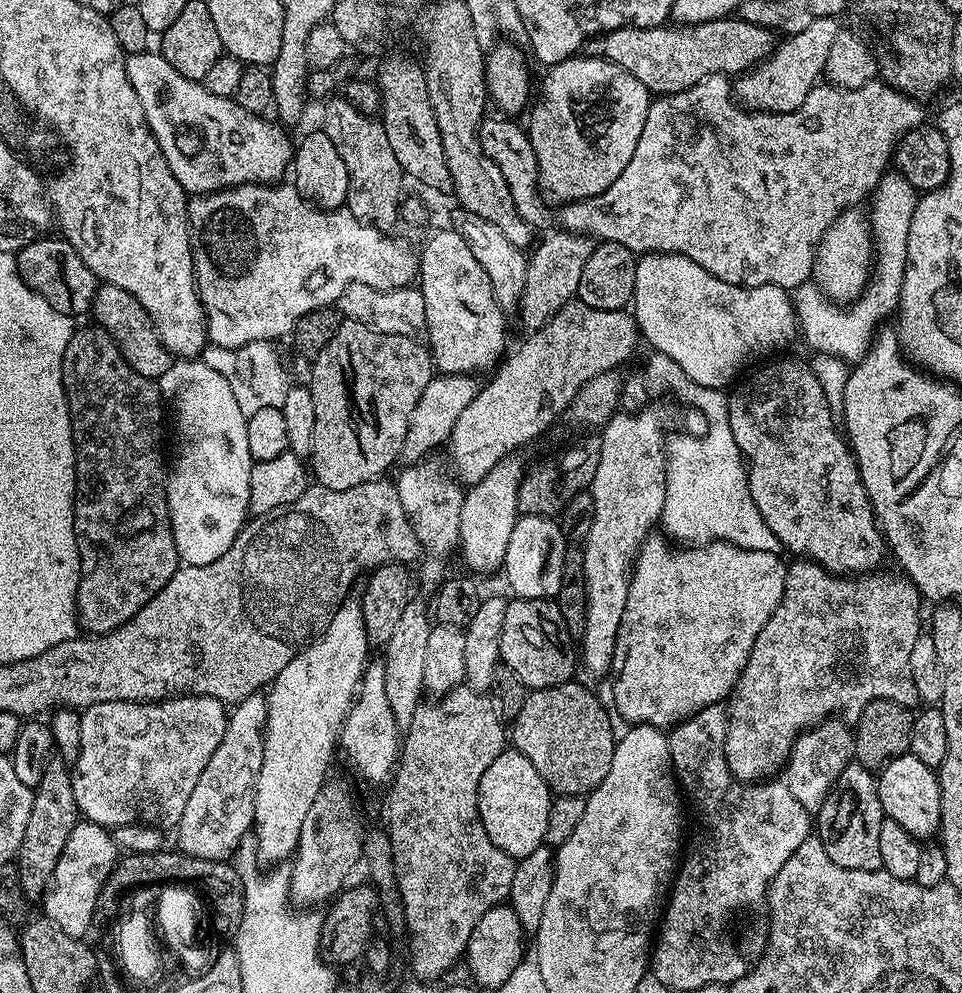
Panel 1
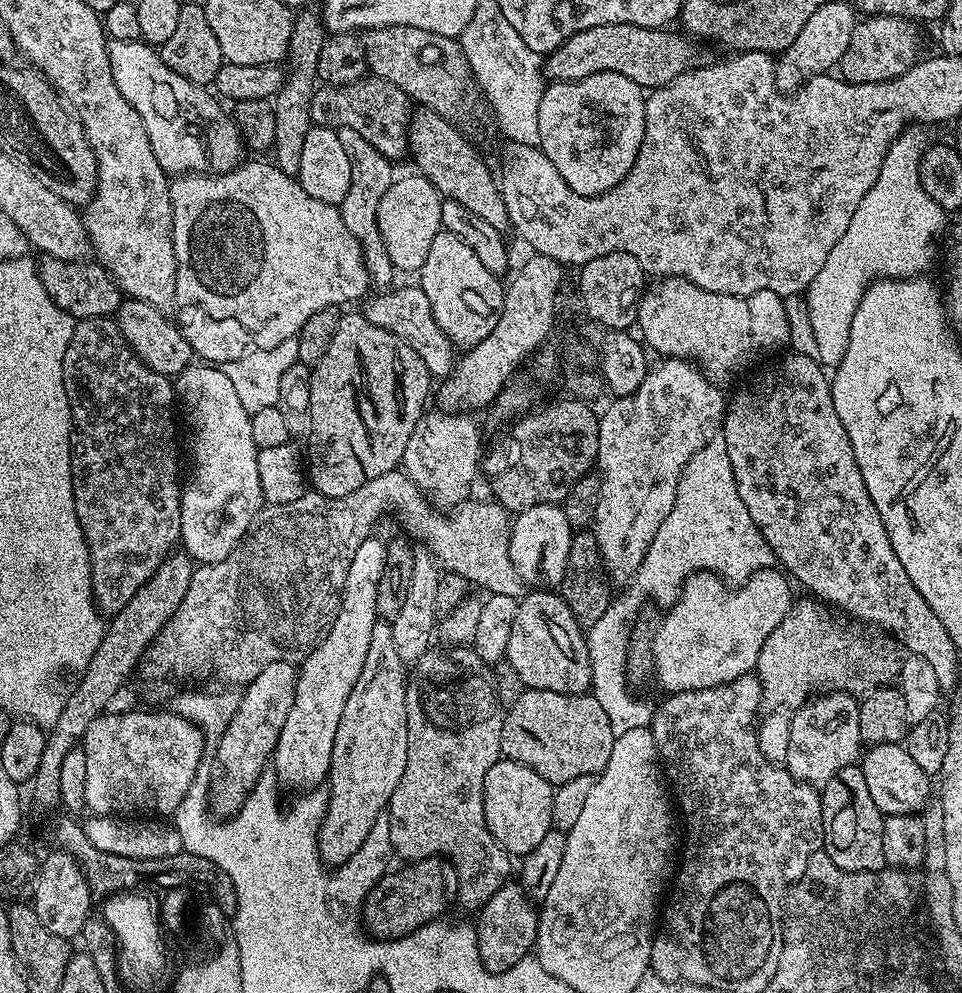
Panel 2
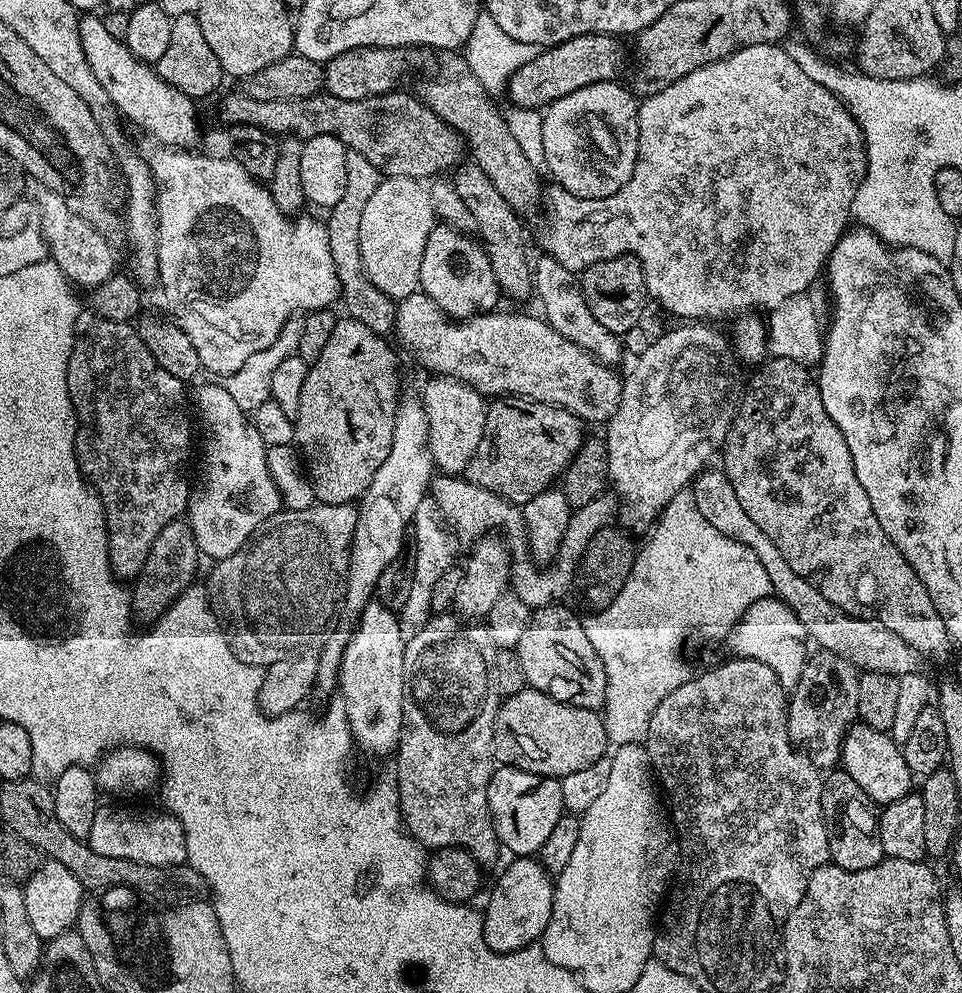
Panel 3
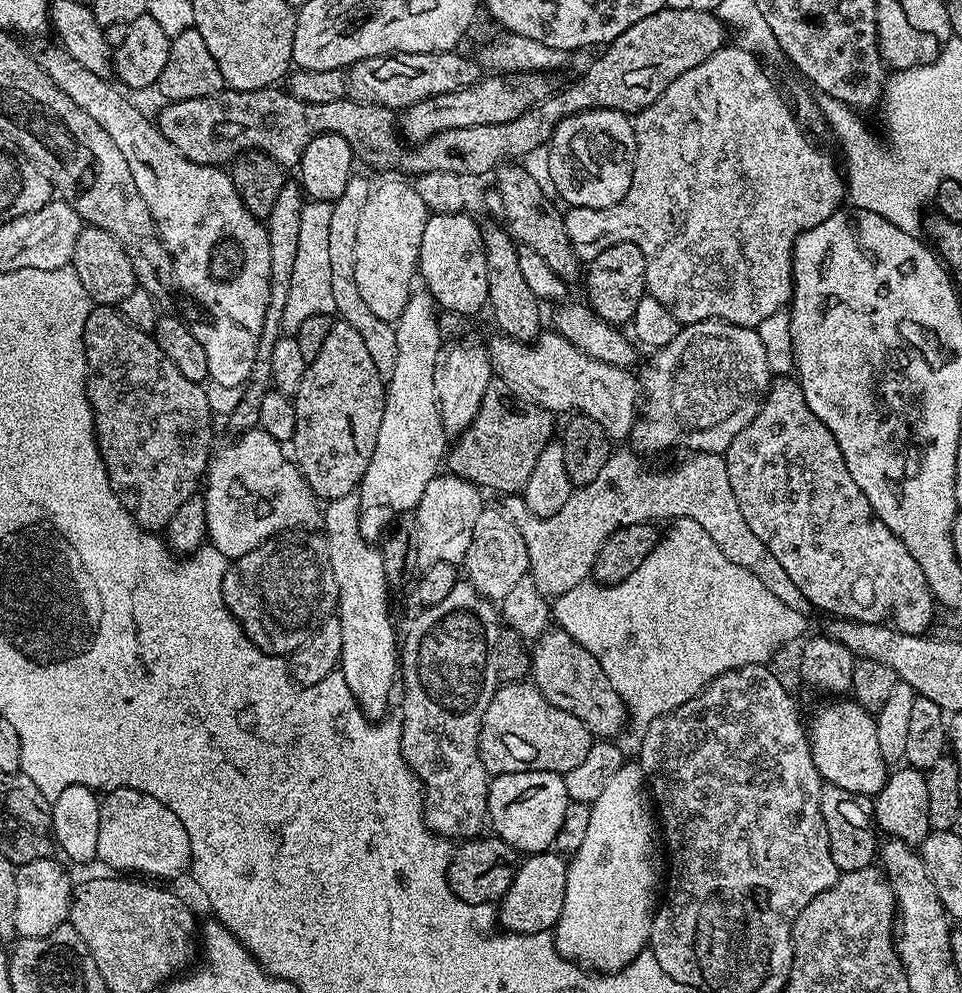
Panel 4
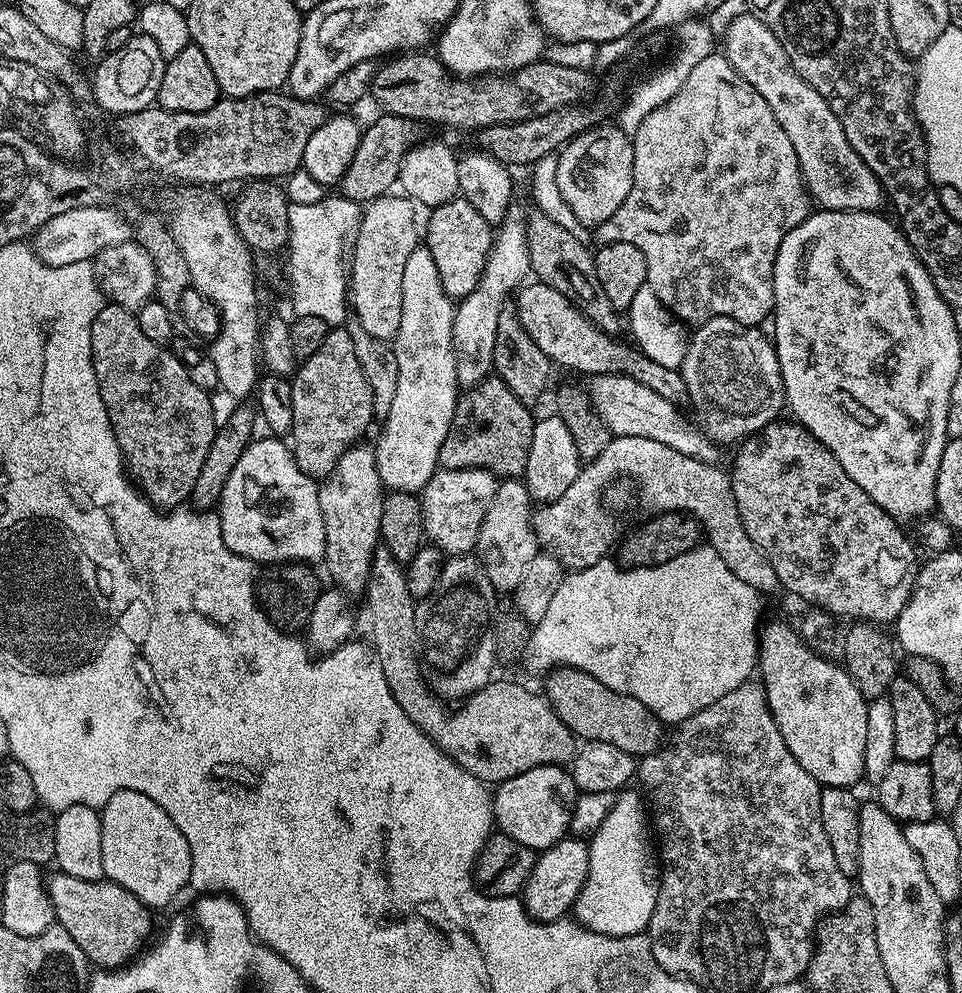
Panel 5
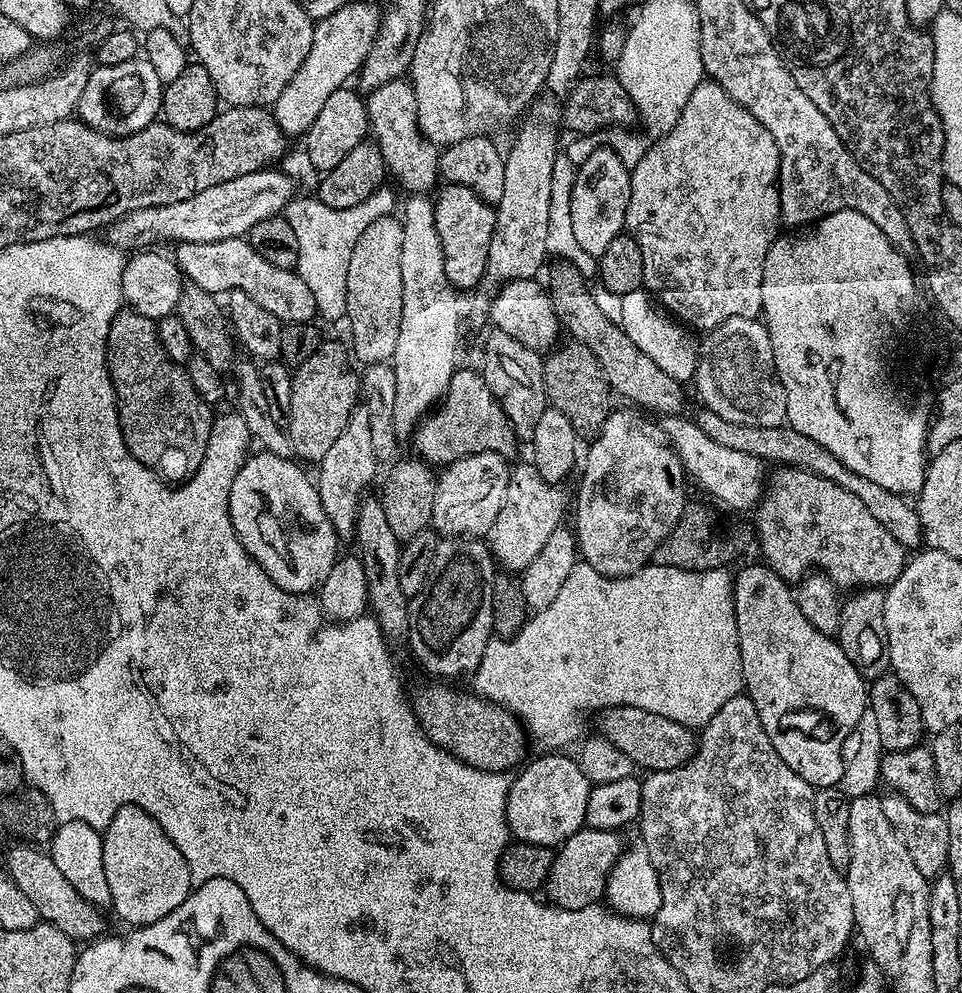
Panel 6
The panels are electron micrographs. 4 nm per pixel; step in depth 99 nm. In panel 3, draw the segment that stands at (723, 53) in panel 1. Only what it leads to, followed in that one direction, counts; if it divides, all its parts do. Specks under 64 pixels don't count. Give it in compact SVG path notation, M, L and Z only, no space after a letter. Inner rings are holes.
M591 32L537 51L536 56L526 62L526 66L522 66L508 79L506 96L512 99L511 103L515 107L543 110L549 104L558 102L558 98L574 94L574 90L582 90L582 86L616 80L624 68L624 44L621 37Z

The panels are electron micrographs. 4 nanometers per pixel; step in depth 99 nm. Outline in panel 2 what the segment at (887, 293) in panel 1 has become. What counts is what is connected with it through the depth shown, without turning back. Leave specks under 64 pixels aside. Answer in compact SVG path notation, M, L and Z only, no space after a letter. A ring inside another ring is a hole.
M909 126L896 137L886 150L882 170L866 198L858 202L846 234L830 250L822 270L814 274L814 282L806 290L808 296L808 326L816 343L814 356L825 369L835 370L842 362L842 354L850 340L850 322L854 310L869 284L881 278L904 280L907 276L920 276L932 256L932 243L936 232L924 228L928 224L930 201L920 181L920 163L924 151L930 146L929 129Z

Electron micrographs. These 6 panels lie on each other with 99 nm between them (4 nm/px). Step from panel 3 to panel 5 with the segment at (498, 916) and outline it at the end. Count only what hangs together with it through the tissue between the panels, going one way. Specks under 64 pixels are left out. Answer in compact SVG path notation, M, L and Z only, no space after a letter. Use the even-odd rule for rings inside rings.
M565 838L543 849L537 855L536 865L522 893L524 909L544 924L565 919L576 907L576 899L586 882L589 866L590 854L583 839Z

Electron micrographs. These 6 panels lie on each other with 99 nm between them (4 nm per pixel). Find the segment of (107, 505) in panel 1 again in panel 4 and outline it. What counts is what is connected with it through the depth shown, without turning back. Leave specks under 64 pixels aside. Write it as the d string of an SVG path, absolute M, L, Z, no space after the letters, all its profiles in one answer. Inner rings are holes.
M93 306L90 310L84 331L84 353L88 367L88 401L94 414L96 444L100 447L100 456L104 460L112 488L116 491L117 496L123 500L125 508L134 513L137 524L145 532L163 533L168 527L170 518L174 518L175 512L178 511L178 506L182 506L182 502L186 502L190 497L197 495L208 471L210 453L213 451L212 404L208 401L207 394L204 393L205 385L190 382L190 378L186 378L186 374L182 374L182 370L178 370L178 366L174 366L174 362L170 362L170 358L166 358L166 354L162 354L162 346L158 346L155 335L135 328L130 321L124 319L120 311L112 306Z

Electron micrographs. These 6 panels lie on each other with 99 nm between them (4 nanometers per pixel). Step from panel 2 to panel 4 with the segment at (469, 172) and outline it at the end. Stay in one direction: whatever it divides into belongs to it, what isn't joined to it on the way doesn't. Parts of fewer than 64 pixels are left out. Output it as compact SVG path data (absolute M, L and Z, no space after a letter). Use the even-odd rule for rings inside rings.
M499 223L484 224L481 227L482 242L486 250L486 282L488 283L487 307L492 308L492 316L503 335L512 340L531 342L541 335L540 306L541 301L526 284L516 253L517 243L512 239L512 233L505 230Z

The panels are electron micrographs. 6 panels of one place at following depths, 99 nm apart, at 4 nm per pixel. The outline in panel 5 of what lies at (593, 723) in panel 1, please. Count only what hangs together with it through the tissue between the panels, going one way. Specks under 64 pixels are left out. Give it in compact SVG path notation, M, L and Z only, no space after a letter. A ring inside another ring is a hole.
M377 546L372 555L370 578L362 599L364 599L364 612L368 615L368 628L372 631L370 647L376 653L376 660L386 678L386 686L390 686L390 694L394 694L398 706L402 706L406 718L414 722L414 726L418 726L424 735L431 738L432 743L441 752L445 752L459 768L489 786L501 784L503 780L514 778L526 770L534 770L534 766L567 765L576 755L577 737L573 736L572 731L560 721L556 709L541 693L539 696L538 693L531 692L530 689L523 688L522 685L515 684L512 680L493 679L486 687L479 688L472 696L467 697L457 707L461 707L457 712L452 712L449 716L440 716L441 701L420 670L420 658L414 647L417 600L410 594L410 586L406 586L404 569L405 565L392 557L388 548Z

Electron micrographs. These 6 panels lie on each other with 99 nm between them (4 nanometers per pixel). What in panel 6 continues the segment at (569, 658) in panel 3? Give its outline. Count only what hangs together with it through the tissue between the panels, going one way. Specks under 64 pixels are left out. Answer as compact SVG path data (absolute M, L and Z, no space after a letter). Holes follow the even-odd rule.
M618 706L617 708L605 708L599 713L599 735L605 736L618 750L630 758L630 762L637 769L644 768L645 773L665 772L680 768L686 762L690 762L692 755L696 753L698 736L693 729L682 726L670 718L662 718L662 714L650 714L648 708L638 706Z

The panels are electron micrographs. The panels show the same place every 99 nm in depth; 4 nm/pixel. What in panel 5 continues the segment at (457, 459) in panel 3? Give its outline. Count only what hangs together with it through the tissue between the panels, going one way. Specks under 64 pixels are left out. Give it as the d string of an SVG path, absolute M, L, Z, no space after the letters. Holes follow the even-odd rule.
M512 202L505 218L495 229L492 237L492 249L488 252L488 261L482 270L478 286L469 296L455 305L454 334L452 345L456 355L456 382L461 389L473 388L493 371L492 359L498 346L498 314L506 307L504 300L529 279L532 271L528 243L526 242L526 212L518 203Z

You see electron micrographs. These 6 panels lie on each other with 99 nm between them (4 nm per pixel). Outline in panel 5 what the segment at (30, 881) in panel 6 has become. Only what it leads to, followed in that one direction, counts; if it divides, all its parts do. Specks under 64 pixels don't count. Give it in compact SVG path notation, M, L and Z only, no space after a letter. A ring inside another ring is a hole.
M59 870L53 873L47 877L46 883L55 923L78 942L78 950L82 950L93 965L104 970L123 968L149 943L153 909L130 890L107 878L87 880Z

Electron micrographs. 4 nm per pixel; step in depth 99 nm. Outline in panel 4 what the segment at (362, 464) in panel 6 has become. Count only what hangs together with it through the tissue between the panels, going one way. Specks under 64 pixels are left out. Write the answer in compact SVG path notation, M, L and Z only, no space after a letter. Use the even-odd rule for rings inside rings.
M353 494L350 496L343 496L337 500L327 501L325 510L322 512L322 520L324 516L324 528L322 527L322 534L328 542L328 557L330 558L330 570L334 570L334 578L338 586L338 602L336 603L336 612L338 619L342 626L342 654L340 655L340 662L338 670L346 678L346 686L350 686L350 694L354 694L354 698L358 702L358 706L364 715L373 722L379 722L389 715L388 703L392 700L392 687L397 687L398 684L398 632L396 636L396 628L392 625L392 616L388 613L388 595L390 589L386 582L386 570L384 569L384 554L383 551L375 543L369 542L366 538L362 538L362 530L360 529L360 497Z

